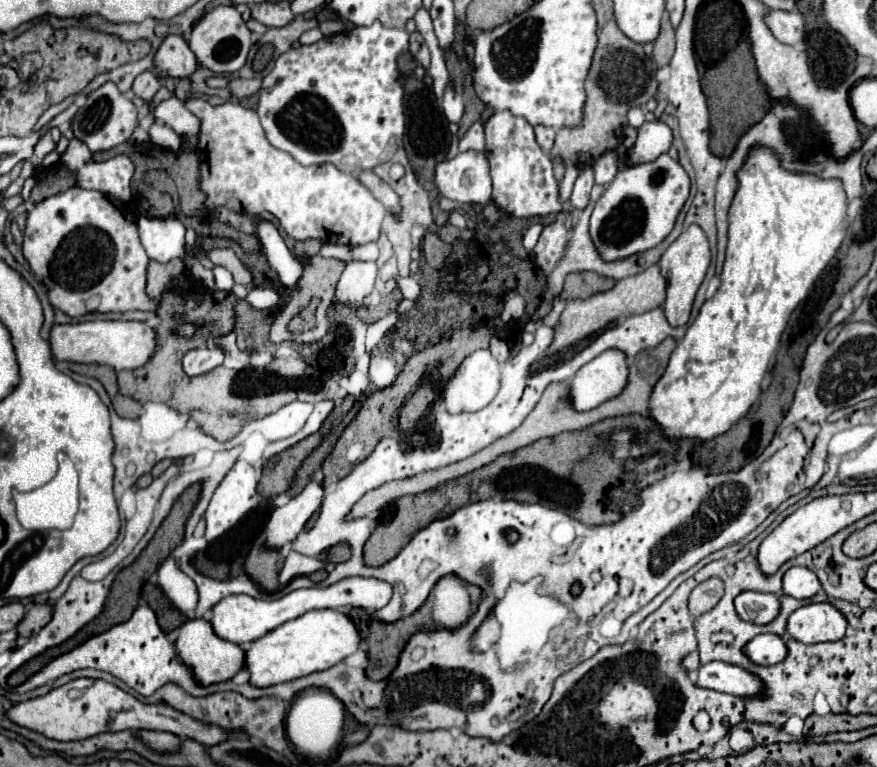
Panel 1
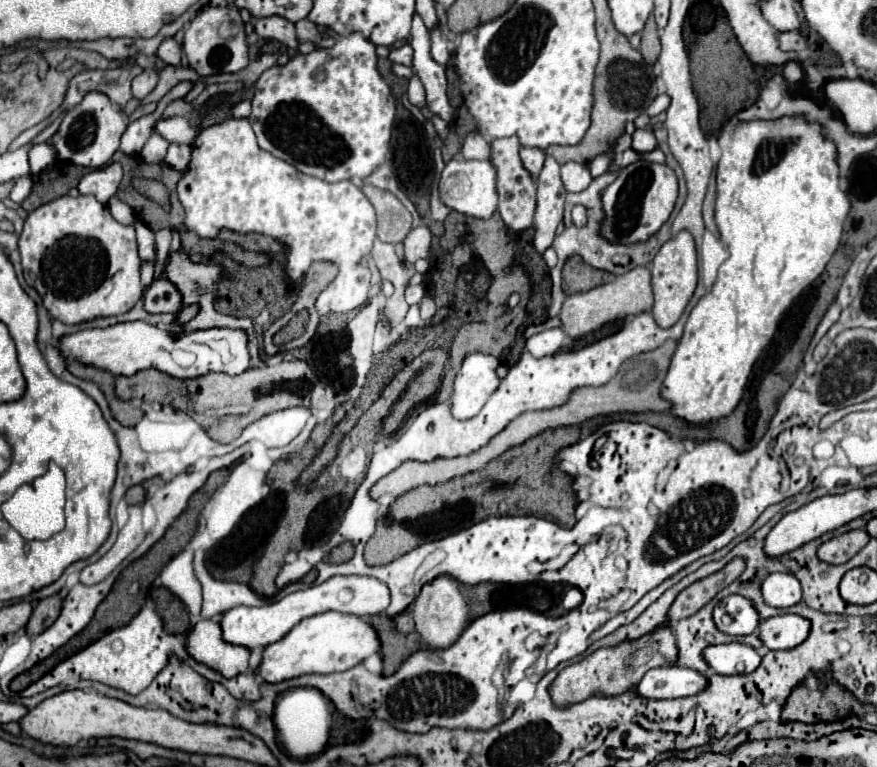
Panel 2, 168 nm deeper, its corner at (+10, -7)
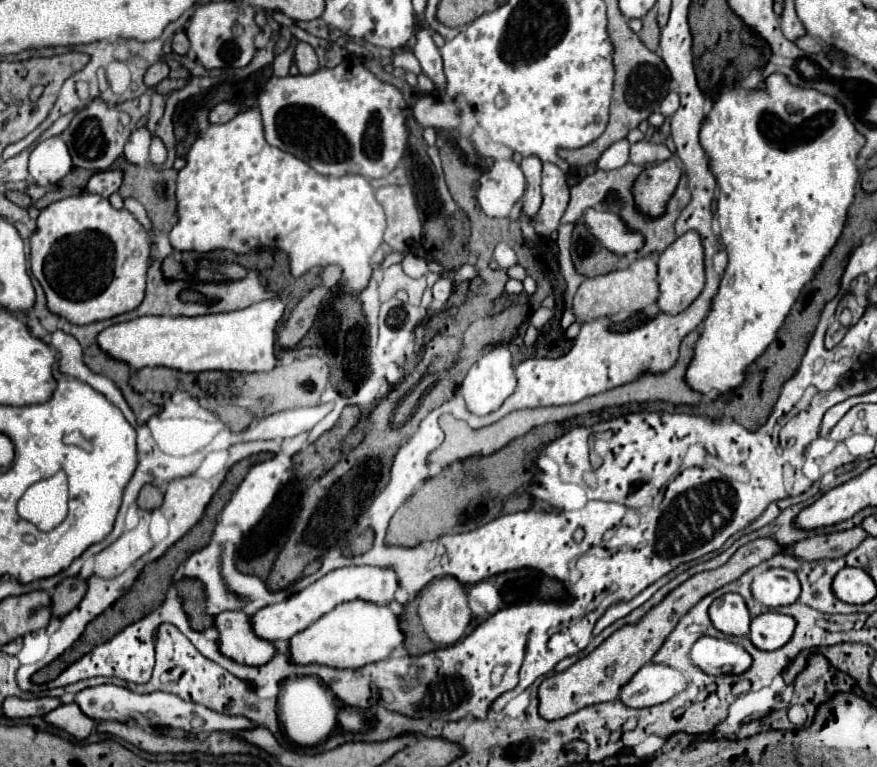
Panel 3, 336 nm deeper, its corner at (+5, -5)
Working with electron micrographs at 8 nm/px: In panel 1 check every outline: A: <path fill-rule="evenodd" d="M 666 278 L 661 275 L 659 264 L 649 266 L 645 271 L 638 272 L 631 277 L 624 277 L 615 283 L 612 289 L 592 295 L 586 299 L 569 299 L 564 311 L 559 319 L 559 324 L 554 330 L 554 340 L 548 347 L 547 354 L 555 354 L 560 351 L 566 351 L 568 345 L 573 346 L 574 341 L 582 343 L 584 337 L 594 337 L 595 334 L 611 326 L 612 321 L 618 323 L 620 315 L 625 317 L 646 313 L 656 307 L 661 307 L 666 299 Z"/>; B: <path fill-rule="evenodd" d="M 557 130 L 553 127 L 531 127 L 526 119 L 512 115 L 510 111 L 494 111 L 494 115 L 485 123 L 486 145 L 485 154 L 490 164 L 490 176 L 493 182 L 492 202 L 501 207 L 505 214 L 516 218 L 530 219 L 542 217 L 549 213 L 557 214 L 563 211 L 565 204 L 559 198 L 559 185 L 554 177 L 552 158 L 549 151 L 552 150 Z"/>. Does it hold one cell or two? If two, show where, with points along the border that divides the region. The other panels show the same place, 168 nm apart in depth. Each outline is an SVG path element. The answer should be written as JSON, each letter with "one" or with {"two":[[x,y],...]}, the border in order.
{"A":"one","B":{"two":[[534,128],[535,141],[548,154]]}}

